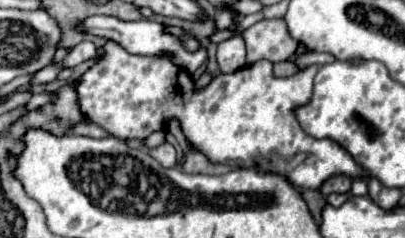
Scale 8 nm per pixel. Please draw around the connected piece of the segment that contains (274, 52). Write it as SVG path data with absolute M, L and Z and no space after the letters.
M283 19L259 21L241 33L247 45L247 67L259 59L279 63L295 55L297 41L287 33Z

